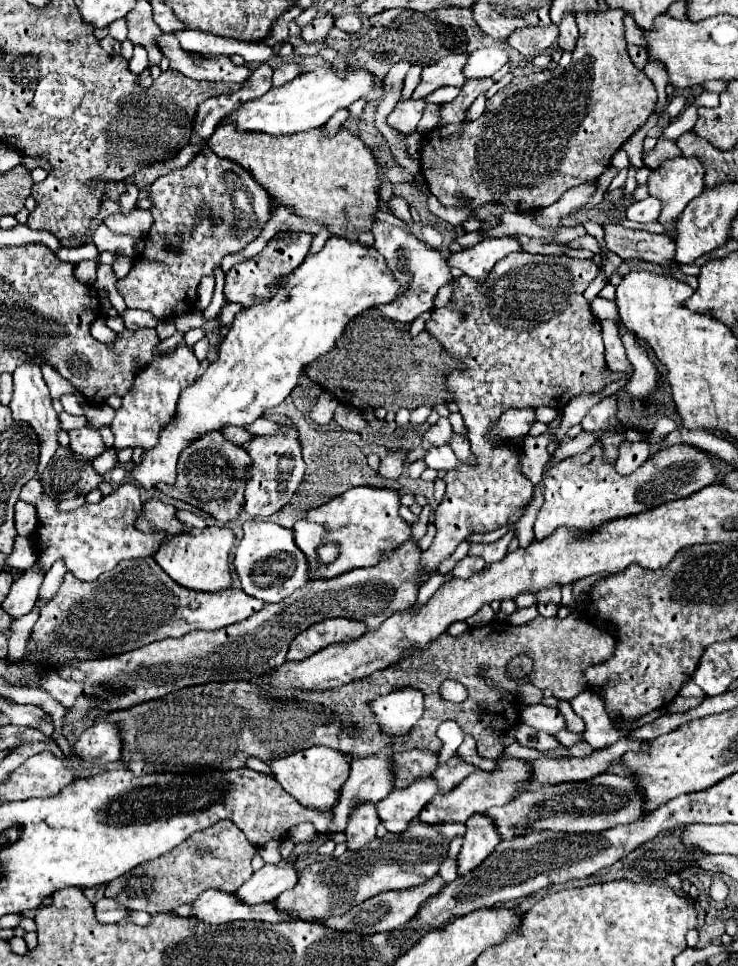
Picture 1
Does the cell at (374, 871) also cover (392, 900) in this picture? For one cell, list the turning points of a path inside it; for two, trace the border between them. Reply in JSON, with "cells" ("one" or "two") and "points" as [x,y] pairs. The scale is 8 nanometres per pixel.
{"cells":"two","points":[[338,916],[348,913],[349,909],[360,905],[371,897],[377,896],[379,893],[417,887],[417,885],[425,883],[429,877],[438,874]]}

